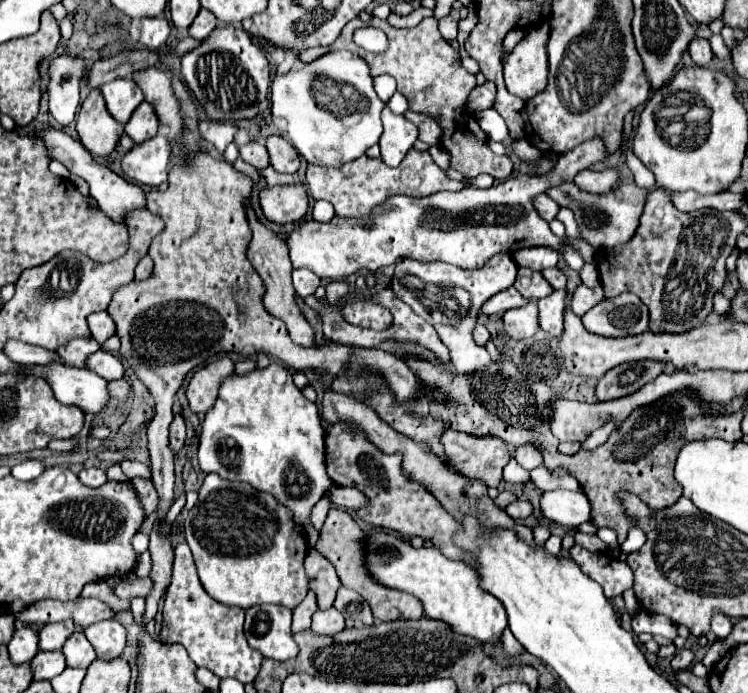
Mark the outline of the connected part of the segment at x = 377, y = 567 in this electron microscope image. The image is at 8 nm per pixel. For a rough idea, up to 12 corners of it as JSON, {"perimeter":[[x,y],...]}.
{"perimeter":[[386,532],[366,540],[380,584],[452,632],[496,644],[508,626],[476,570]]}

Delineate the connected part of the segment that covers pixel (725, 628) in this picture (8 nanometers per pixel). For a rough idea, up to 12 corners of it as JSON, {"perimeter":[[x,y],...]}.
{"perimeter":[[714,612],[712,632],[726,638],[732,632],[730,617]]}

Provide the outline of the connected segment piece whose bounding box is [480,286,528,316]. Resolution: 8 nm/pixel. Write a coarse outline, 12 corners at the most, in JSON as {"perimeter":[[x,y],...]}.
{"perimeter":[[506,288],[482,304],[480,314],[504,314],[528,304],[516,288]]}

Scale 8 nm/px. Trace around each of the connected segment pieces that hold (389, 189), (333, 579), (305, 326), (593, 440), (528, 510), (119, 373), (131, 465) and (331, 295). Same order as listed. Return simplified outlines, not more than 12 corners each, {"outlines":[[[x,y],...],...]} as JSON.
{"outlines":[[[428,152],[398,168],[360,156],[308,164],[312,198],[338,216],[368,216],[388,196],[462,190]],[[314,548],[304,566],[318,608],[334,604],[336,570]],[[246,202],[248,260],[264,280],[264,308],[294,344],[316,344],[296,304],[284,240]],[[612,424],[592,432],[592,436],[582,444],[582,450],[594,450],[608,440]],[[516,500],[506,506],[514,520],[524,520],[532,514],[528,500]],[[98,350],[88,368],[104,380],[124,378],[120,358]],[[122,462],[124,474],[132,478],[150,478],[150,466],[140,462]],[[346,282],[328,284],[326,296],[330,304],[338,304],[342,296],[346,296]]]}

